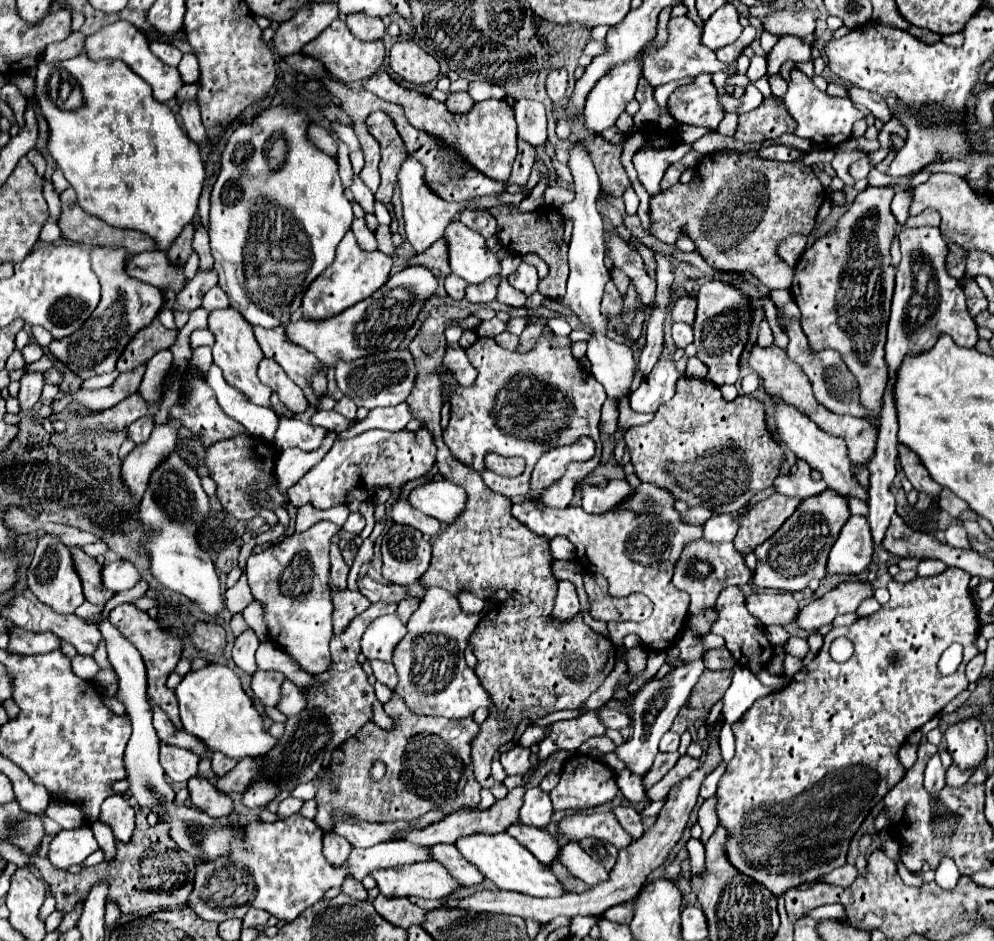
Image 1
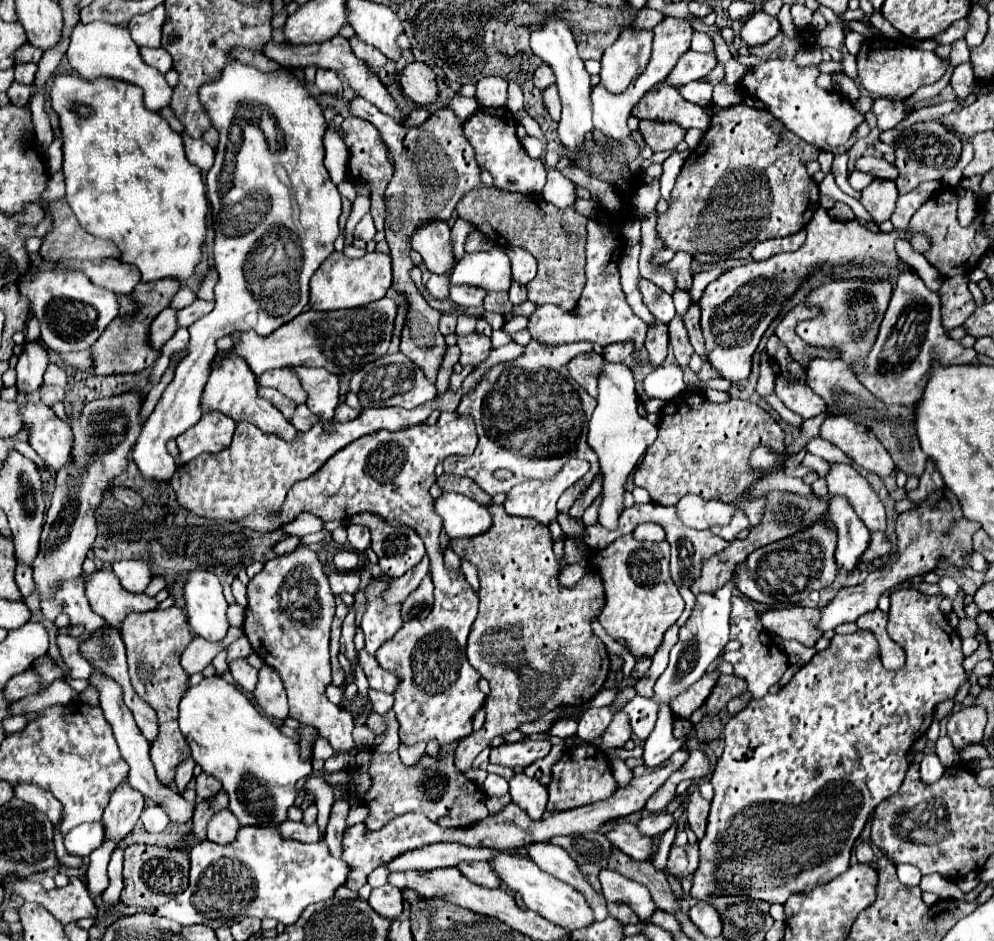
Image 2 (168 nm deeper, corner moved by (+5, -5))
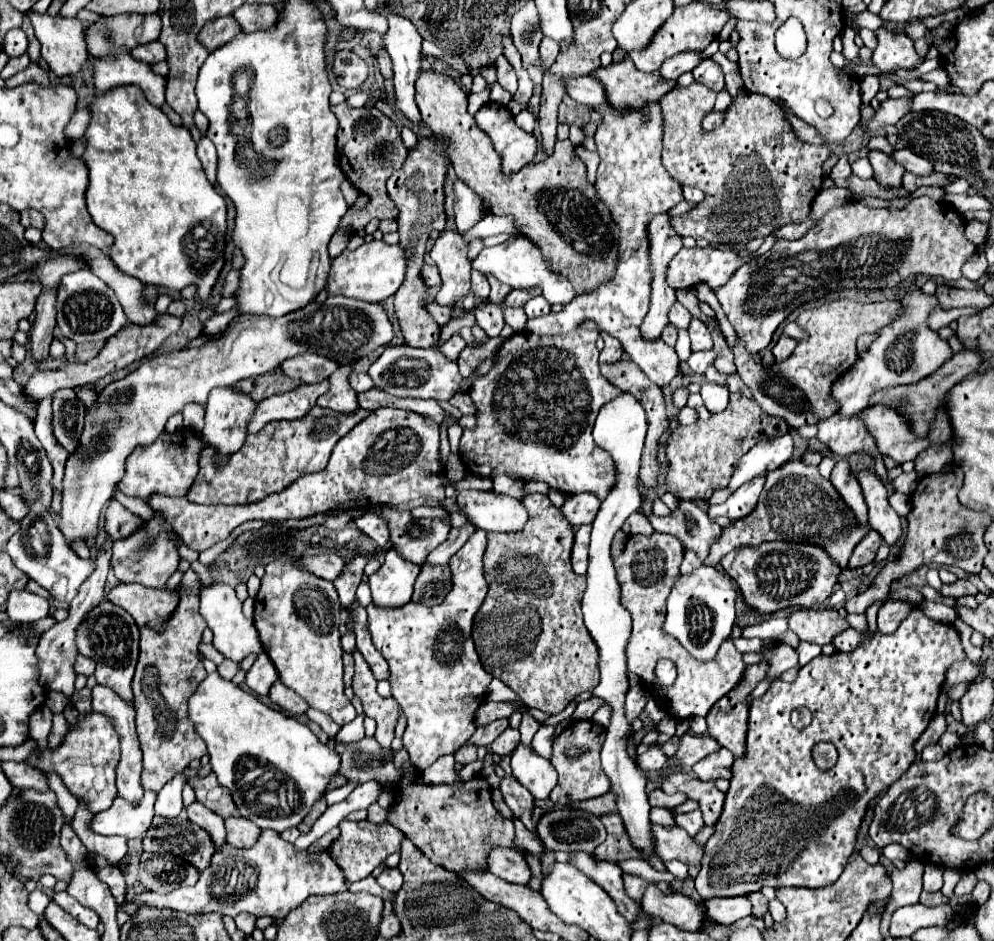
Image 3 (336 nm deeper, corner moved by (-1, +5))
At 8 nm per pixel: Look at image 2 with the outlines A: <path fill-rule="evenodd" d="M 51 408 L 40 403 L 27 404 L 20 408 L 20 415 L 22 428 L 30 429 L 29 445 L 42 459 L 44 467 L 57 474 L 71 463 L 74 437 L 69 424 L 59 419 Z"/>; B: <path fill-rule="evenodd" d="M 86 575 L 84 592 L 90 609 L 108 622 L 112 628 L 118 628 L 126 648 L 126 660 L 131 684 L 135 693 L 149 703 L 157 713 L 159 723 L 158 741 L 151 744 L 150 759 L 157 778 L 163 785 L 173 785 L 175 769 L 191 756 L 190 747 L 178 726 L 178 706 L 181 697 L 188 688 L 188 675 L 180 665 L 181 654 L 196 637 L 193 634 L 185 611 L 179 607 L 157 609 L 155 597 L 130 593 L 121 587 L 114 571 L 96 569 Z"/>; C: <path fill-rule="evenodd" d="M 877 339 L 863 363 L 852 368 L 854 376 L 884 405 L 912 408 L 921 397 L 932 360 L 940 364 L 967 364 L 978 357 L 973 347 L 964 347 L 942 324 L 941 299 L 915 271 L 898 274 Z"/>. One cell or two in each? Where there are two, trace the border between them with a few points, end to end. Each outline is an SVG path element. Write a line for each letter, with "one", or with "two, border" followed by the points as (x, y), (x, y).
A: one
B: two, border (156, 608), (146, 611), (129, 612), (122, 619), (119, 628)
C: one

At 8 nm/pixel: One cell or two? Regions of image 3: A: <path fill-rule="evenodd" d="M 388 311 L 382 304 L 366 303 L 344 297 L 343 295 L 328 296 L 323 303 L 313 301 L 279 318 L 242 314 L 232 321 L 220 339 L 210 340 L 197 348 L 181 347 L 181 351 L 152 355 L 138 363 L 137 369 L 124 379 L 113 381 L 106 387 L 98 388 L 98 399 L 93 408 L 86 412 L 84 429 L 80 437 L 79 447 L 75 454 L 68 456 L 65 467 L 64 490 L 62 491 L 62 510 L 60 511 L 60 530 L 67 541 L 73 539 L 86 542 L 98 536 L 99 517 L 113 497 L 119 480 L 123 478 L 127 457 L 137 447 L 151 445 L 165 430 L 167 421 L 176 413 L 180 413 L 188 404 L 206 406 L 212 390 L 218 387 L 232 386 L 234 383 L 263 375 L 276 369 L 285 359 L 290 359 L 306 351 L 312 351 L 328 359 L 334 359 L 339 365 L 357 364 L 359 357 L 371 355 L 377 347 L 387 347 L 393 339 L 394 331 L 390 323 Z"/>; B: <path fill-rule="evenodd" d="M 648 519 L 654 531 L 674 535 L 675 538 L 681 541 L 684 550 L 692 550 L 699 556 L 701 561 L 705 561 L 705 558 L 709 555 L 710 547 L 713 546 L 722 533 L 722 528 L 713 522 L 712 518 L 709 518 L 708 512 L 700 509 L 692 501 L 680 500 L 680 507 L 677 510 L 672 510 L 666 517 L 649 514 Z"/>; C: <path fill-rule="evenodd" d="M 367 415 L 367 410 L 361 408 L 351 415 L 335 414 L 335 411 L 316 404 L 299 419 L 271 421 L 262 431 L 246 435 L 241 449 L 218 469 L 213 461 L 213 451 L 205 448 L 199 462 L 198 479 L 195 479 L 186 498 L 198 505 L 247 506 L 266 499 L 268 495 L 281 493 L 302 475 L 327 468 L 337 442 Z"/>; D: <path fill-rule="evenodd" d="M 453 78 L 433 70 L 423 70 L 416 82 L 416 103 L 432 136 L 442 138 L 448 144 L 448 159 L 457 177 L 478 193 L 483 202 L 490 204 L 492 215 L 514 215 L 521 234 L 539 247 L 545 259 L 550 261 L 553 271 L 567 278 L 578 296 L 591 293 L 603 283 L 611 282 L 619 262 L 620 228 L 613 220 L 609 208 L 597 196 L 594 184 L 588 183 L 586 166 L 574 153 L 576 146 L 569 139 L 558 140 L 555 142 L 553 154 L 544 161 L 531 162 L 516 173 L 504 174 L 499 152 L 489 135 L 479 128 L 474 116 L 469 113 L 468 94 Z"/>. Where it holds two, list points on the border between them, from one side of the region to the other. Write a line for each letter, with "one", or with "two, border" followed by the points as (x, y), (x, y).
A: one
B: one
C: one
D: one

